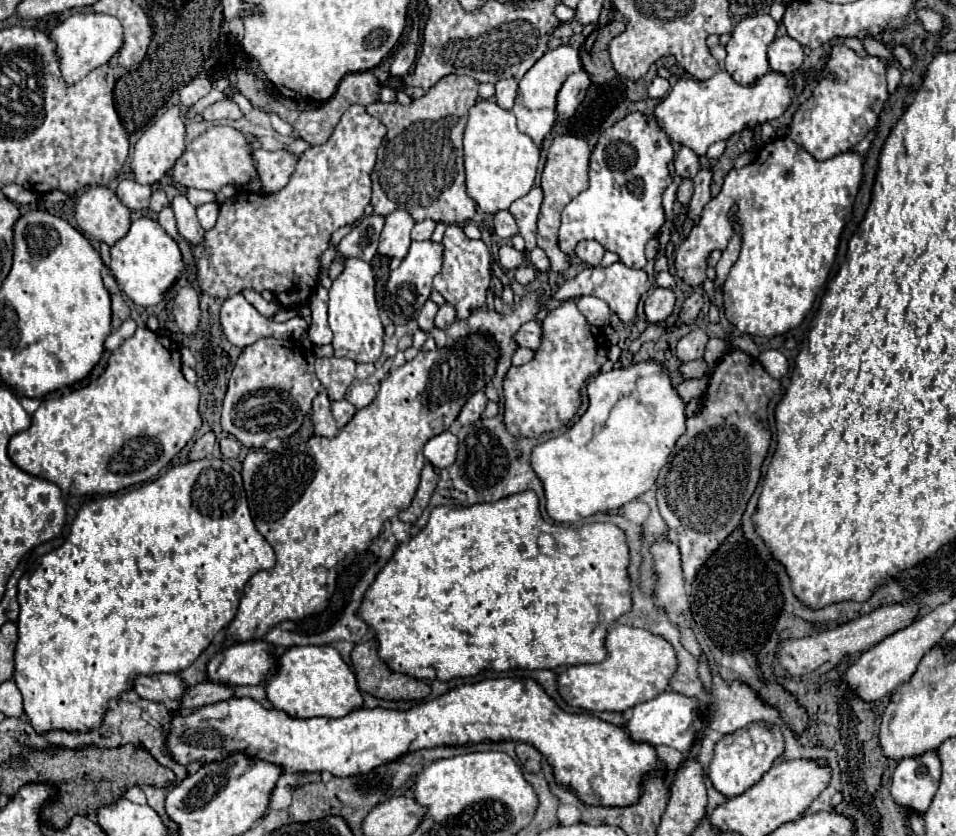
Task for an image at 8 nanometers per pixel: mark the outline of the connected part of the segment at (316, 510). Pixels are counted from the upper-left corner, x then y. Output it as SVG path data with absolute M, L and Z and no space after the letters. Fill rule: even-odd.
M470 335L460 339L456 345L444 347L444 349L436 349L436 351L420 351L412 361L404 363L402 367L394 369L382 383L380 383L380 391L376 395L376 399L364 407L358 409L358 413L352 417L352 421L336 435L336 437L320 437L314 435L308 441L300 443L294 449L284 449L282 453L270 453L270 451L250 451L244 461L242 461L242 481L244 481L244 491L246 491L246 499L248 499L248 507L254 519L256 529L264 535L264 539L272 545L274 553L276 553L276 565L270 571L258 571L256 575L250 577L250 581L244 587L244 597L240 601L238 613L232 619L232 623L228 625L228 639L234 643L242 643L242 641L254 641L254 639L262 639L262 635L266 635L274 625L282 623L282 621L298 621L302 617L320 613L322 609L326 609L328 599L336 589L336 577L342 571L342 561L354 553L360 554L368 550L372 539L376 539L382 531L382 525L392 519L394 515L402 513L404 509L408 509L408 505L412 503L418 483L420 483L420 471L424 467L424 455L422 455L422 447L426 445L428 439L440 435L442 431L446 431L450 427L450 423L458 417L458 411L462 409L462 405L468 401L468 397L476 391L482 391L486 387L486 383L492 379L494 369L496 369L496 361L498 361L498 349L494 347L494 343L482 335Z

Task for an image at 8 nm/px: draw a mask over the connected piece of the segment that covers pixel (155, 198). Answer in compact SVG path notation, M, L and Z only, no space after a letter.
M158 189L150 197L150 209L156 211L156 213L160 213L164 207L168 207L168 197L166 197L166 193L162 189Z

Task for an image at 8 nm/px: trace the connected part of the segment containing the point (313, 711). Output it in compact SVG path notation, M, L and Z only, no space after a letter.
M332 645L290 647L280 659L278 669L266 683L268 701L274 709L282 709L290 717L344 717L364 705L356 685L354 671L344 663Z

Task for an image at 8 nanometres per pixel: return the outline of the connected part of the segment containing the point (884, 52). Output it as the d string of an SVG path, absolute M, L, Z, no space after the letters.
M866 37L864 41L864 49L866 49L866 53L870 53L870 55L876 55L876 57L880 57L880 59L886 59L886 61L894 61L894 55L892 55L892 51L890 49L886 49L878 39L874 39L874 37Z

